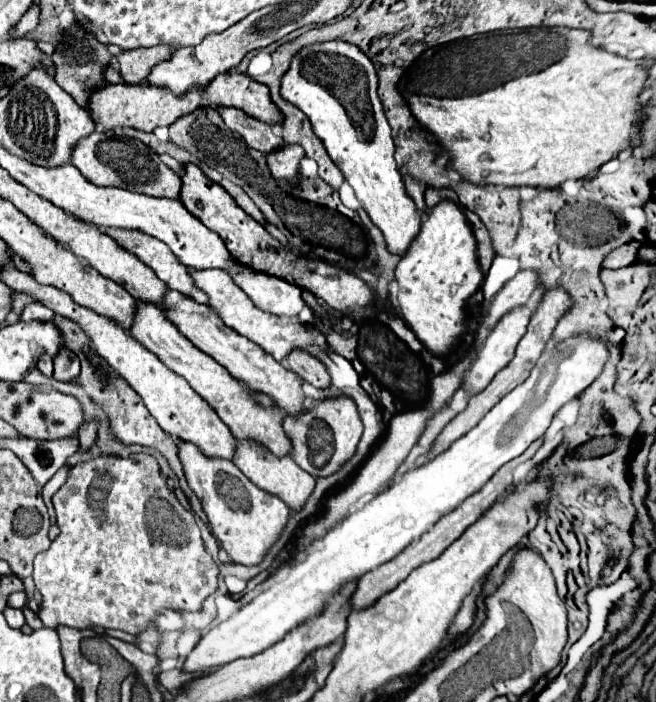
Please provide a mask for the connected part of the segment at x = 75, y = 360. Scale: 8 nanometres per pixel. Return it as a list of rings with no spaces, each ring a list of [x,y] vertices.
[[[71,350],[59,352],[53,362],[55,362],[53,378],[59,380],[59,382],[73,382],[79,376],[79,372],[81,372],[79,356],[75,352],[71,352]]]

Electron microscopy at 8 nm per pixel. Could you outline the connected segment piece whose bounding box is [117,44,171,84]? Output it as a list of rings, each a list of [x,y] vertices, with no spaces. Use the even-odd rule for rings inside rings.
[[[159,44],[155,48],[137,48],[133,52],[121,52],[117,56],[119,74],[125,84],[139,84],[155,64],[167,60],[169,56],[171,48],[165,44]]]

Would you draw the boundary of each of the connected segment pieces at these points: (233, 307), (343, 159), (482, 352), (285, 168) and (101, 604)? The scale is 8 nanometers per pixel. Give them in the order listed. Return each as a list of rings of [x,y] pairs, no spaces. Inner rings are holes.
[[[217,268],[211,270],[189,270],[189,274],[193,276],[193,282],[197,284],[197,288],[201,288],[207,296],[209,296],[209,306],[223,318],[223,322],[233,328],[235,332],[239,332],[241,336],[247,336],[251,342],[255,342],[257,346],[261,346],[265,352],[269,352],[277,362],[281,362],[293,348],[305,348],[307,352],[311,352],[313,356],[317,356],[321,350],[327,350],[325,338],[321,332],[313,332],[303,328],[299,322],[293,324],[279,324],[277,318],[269,312],[259,310],[249,296],[237,286],[233,284],[233,280],[229,278],[227,272],[221,272]]]
[[[347,42],[311,44],[295,54],[291,68],[285,72],[281,80],[281,96],[305,112],[305,116],[311,120],[313,132],[323,140],[329,156],[339,166],[351,188],[355,190],[355,196],[359,198],[371,220],[383,232],[389,250],[403,256],[421,228],[421,216],[413,200],[405,192],[403,178],[393,158],[395,144],[391,138],[391,128],[383,114],[383,106],[377,96],[377,72],[373,62],[359,48]]]
[[[521,306],[505,314],[505,318],[497,322],[489,338],[479,348],[477,358],[467,370],[467,376],[463,380],[463,388],[467,388],[469,396],[475,396],[481,390],[485,390],[485,386],[493,380],[493,376],[511,362],[515,346],[519,344],[519,340],[527,330],[529,318],[531,310],[527,306]]]
[[[285,144],[279,150],[267,154],[267,164],[271,174],[277,180],[285,180],[289,182],[293,188],[299,186],[301,178],[299,178],[299,168],[301,168],[301,160],[305,158],[305,152],[301,146],[297,144]]]
[[[129,454],[125,458],[89,460],[71,468],[67,482],[53,496],[57,526],[61,534],[51,548],[35,556],[33,580],[43,596],[39,618],[45,628],[59,624],[73,628],[115,628],[129,634],[141,632],[163,608],[199,610],[203,600],[217,588],[219,568],[205,552],[199,526],[167,486],[159,464],[149,454]]]

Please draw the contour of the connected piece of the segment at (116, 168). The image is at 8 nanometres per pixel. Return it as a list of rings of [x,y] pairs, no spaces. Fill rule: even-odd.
[[[93,132],[85,140],[81,140],[73,150],[73,166],[83,172],[87,180],[91,180],[97,186],[115,186],[115,188],[127,188],[131,192],[149,194],[157,198],[177,198],[181,192],[181,176],[173,172],[167,164],[161,162],[161,158],[145,146],[141,140],[117,136],[109,132]]]

